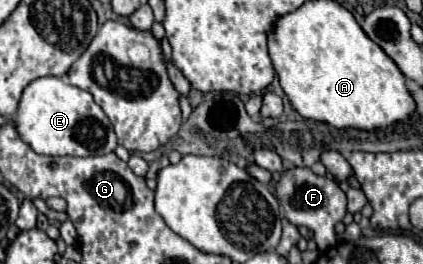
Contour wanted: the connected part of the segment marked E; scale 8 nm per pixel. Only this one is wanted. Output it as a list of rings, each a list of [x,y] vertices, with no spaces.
[[[46,76],[30,82],[22,94],[16,114],[18,134],[38,154],[48,156],[100,156],[116,150],[116,134],[104,110],[86,90],[72,86],[66,78]]]

